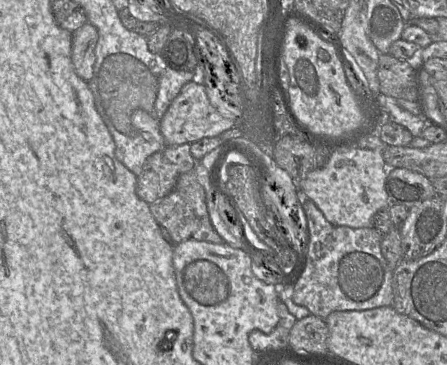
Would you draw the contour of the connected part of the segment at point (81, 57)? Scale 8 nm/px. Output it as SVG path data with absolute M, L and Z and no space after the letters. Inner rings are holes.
M90 23L72 33L71 60L76 74L89 82L93 77L98 30Z

